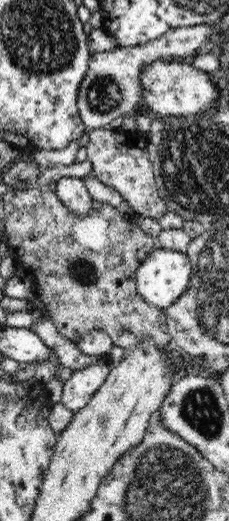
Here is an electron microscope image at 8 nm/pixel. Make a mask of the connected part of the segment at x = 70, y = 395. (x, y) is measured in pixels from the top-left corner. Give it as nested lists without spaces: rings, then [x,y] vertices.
[[[109,355],[101,356],[96,365],[75,371],[64,382],[60,403],[74,413],[83,410],[108,377],[112,368],[110,362]]]

